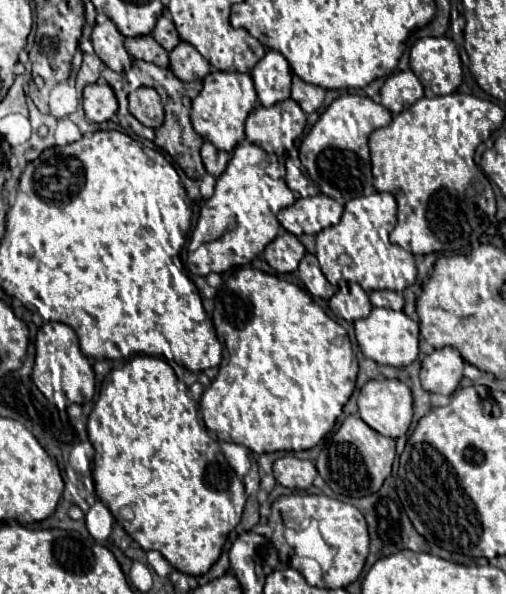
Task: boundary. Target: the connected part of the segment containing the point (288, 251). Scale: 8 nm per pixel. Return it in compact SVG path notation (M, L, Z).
M287 231L277 235L275 241L271 241L271 245L267 245L265 249L265 261L279 273L295 271L303 255L305 247L301 245L301 241Z

